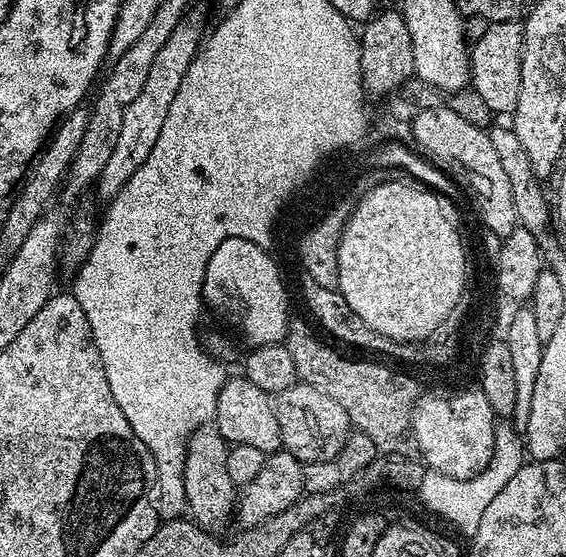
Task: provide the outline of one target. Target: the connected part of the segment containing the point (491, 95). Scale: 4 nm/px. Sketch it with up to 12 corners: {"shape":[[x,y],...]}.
{"shape":[[488,23],[471,44],[472,90],[516,110],[524,28]]}

